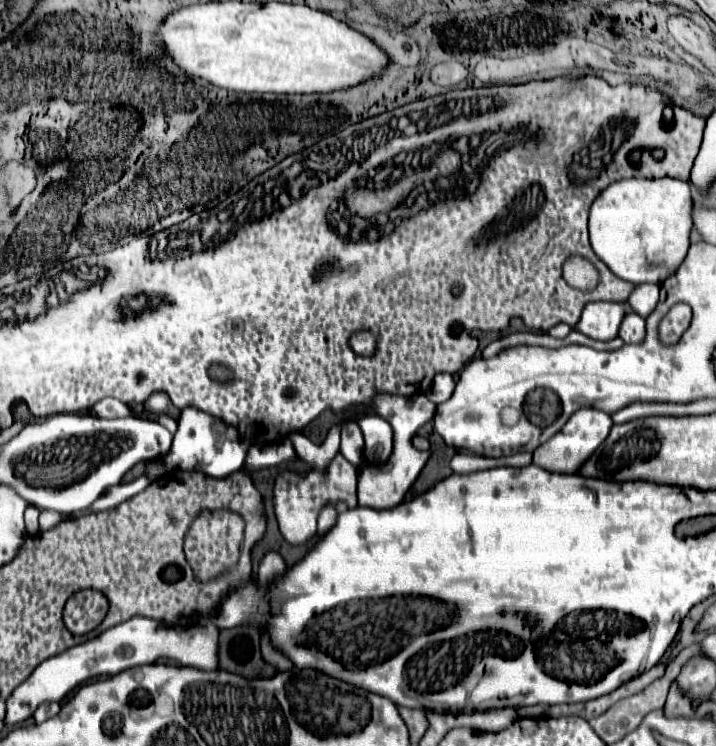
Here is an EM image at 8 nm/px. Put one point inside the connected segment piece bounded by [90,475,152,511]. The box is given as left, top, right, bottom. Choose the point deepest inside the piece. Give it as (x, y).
(115, 495)

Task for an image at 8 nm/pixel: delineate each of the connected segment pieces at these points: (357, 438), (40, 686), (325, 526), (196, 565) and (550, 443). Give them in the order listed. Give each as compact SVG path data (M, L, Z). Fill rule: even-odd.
M344 423L341 429L340 453L354 466L359 467L361 455L356 449L364 447L362 432L354 423Z
M134 616L100 633L98 637L88 639L86 643L70 647L70 651L64 651L60 655L42 661L34 669L34 673L24 683L20 683L6 699L4 723L16 725L30 719L40 703L64 699L74 687L78 687L90 677L116 675L136 665L154 663L160 657L170 657L186 667L196 667L204 671L218 669L218 627L214 631L214 623L210 621L202 621L200 625L188 625L188 627L162 625L160 621L154 619Z
M328 505L322 509L322 513L318 517L318 535L328 533L334 527L334 523L336 523L336 509L334 509L334 505Z
M204 509L190 525L186 537L184 537L184 553L186 559L194 571L194 577L202 583L216 579L218 575L232 569L232 563L236 565L240 555L240 543L244 533L244 519L234 511L210 511Z
M580 409L578 413L574 413L568 419L560 432L556 433L554 437L550 437L545 444L533 452L532 462L534 465L542 467L542 469L550 469L550 471L558 471L558 473L576 473L582 467L582 463L608 437L612 425L614 423L612 423L610 415L606 415L598 409Z

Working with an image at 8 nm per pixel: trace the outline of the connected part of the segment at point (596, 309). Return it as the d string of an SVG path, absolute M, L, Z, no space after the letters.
M608 301L588 303L574 329L596 341L610 341L618 337L622 319L632 311L634 309L628 303L608 303Z

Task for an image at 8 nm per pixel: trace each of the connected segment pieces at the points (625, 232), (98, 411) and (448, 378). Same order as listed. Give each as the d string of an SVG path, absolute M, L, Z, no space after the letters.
M624 179L612 183L596 197L590 209L590 243L608 268L621 279L634 284L664 282L676 273L690 247L692 231L692 193L690 185L678 179Z
M102 399L94 405L92 413L98 417L104 417L104 419L114 419L114 417L130 415L130 407L118 399Z
M438 373L434 377L434 383L432 383L430 391L426 395L428 395L428 399L432 403L438 405L438 403L444 403L446 399L450 399L452 393L454 393L454 379L452 379L452 375L450 373Z

